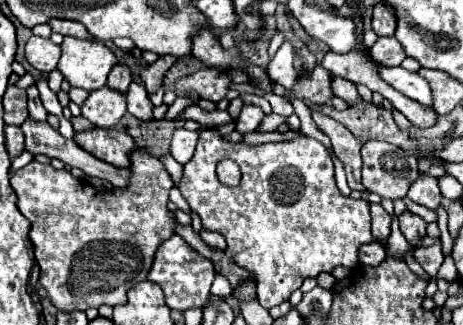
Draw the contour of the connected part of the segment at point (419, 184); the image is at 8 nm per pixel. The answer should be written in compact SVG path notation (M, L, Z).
M420 172L416 182L408 190L408 198L422 204L422 206L426 206L426 208L430 208L430 210L436 210L440 200L442 200L438 178L432 176L432 174Z

